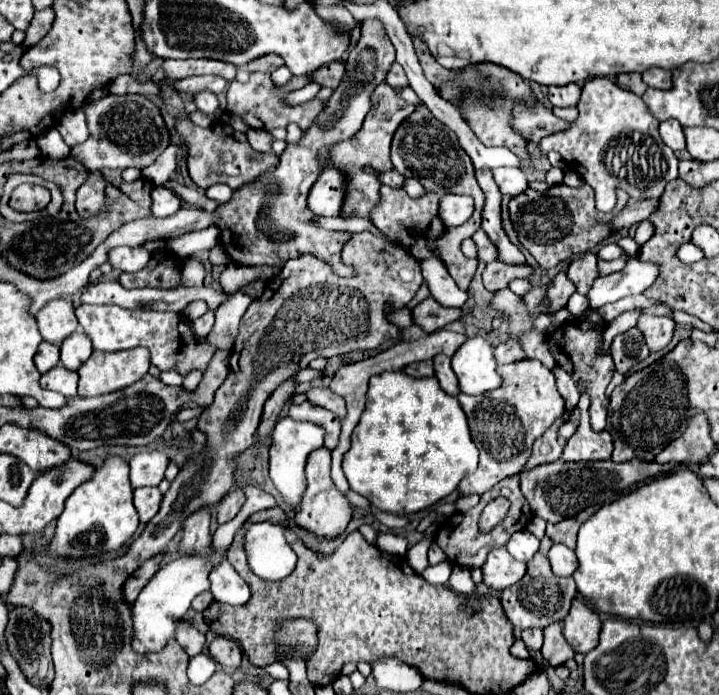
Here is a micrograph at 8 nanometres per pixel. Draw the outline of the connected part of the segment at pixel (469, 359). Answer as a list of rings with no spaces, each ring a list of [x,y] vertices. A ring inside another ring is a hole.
[[[469,338],[453,354],[453,372],[459,380],[459,390],[465,394],[483,394],[501,386],[493,346],[483,338]]]

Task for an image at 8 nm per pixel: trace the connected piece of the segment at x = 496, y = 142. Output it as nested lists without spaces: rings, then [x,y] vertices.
[[[413,38],[413,44],[415,44],[415,50],[419,54],[423,72],[427,74],[427,80],[433,86],[439,88],[447,80],[459,84],[463,96],[461,96],[461,102],[457,108],[459,108],[461,116],[465,118],[465,122],[469,124],[469,128],[475,132],[475,136],[485,146],[507,146],[509,150],[519,154],[521,160],[531,160],[531,156],[527,152],[527,140],[523,138],[523,134],[519,130],[515,130],[511,126],[515,104],[523,104],[523,106],[537,104],[537,98],[535,98],[535,94],[525,78],[521,78],[513,70],[509,70],[505,66],[497,66],[493,62],[469,64],[469,66],[459,68],[459,70],[449,70],[449,68],[443,68],[435,58],[431,58],[431,50],[429,50],[427,42],[423,42],[421,38]]]

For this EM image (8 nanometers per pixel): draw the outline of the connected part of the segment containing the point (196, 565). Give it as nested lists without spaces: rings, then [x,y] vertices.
[[[213,554],[213,558],[207,562],[205,558],[193,556],[193,558],[177,558],[169,564],[165,564],[141,590],[137,602],[133,604],[133,640],[131,646],[139,654],[147,652],[159,652],[163,650],[169,640],[175,638],[179,620],[185,616],[185,612],[191,606],[191,600],[209,590],[209,572],[215,564],[221,562],[219,554]]]

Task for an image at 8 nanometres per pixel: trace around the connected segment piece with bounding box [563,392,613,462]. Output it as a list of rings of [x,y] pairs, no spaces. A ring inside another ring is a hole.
[[[581,392],[579,408],[581,408],[581,422],[577,432],[567,440],[563,448],[563,460],[575,462],[575,460],[609,460],[613,452],[613,438],[607,430],[593,432],[589,426],[589,402],[591,398]]]

